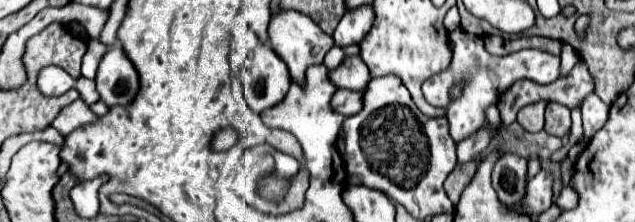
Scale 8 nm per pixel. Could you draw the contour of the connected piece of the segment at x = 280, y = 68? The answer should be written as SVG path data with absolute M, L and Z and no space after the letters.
M255 33L251 35L249 41L243 41L243 39L233 41L233 49L229 53L229 63L231 63L231 67L237 67L237 77L243 85L245 103L255 113L261 113L263 109L279 103L291 87L291 75L289 75L285 61L275 51L271 51L271 47L267 43L263 43Z

